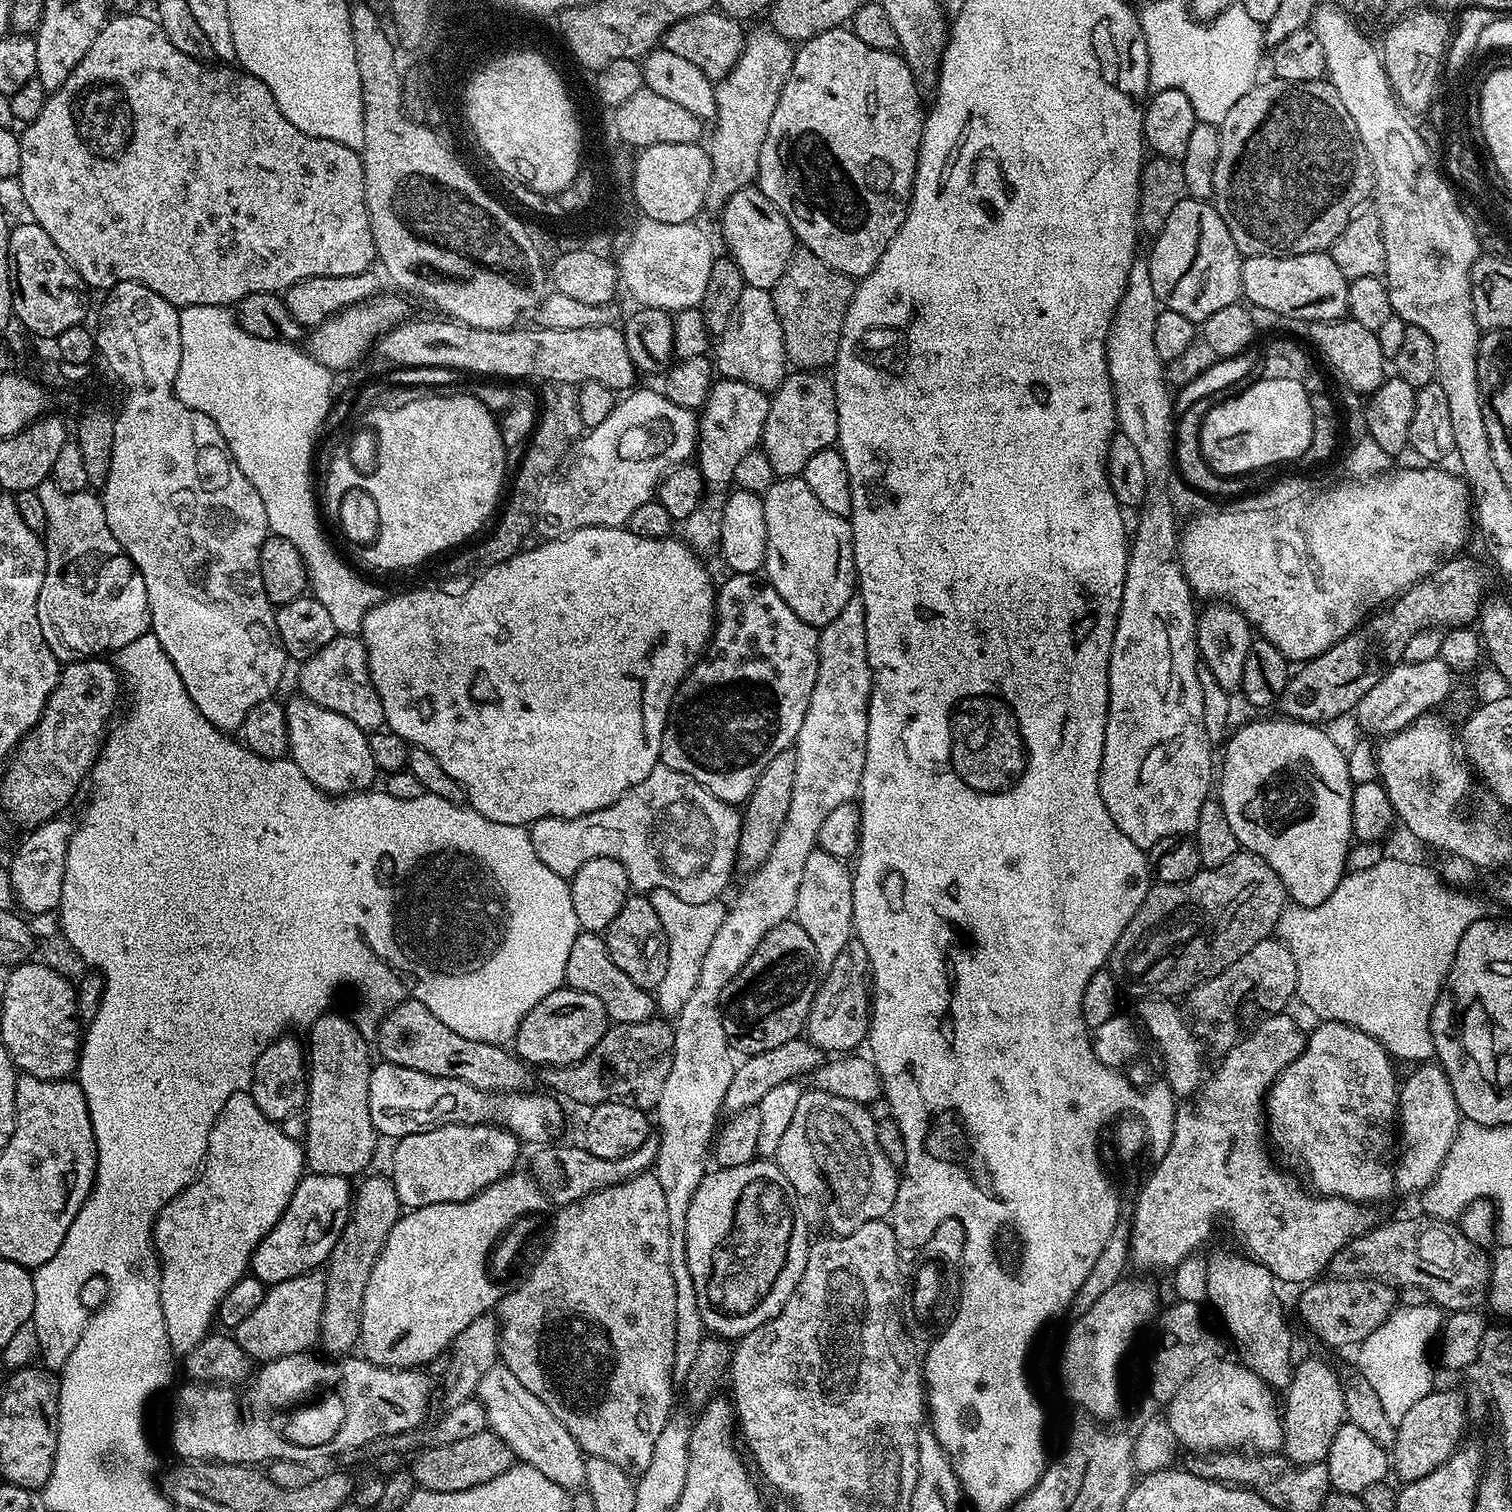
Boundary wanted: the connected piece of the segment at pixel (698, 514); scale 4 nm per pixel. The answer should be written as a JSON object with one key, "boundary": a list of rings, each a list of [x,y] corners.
{"boundary":[[[720,378],[713,383],[704,407],[699,409],[700,435],[696,438],[694,463],[704,479],[704,493],[694,514],[679,521],[678,532],[684,543],[701,558],[708,558],[711,552],[716,554],[720,551],[722,510],[734,484],[734,470],[743,456],[763,441],[766,414],[770,414],[771,405],[769,393],[765,389],[750,386],[750,382]]]}

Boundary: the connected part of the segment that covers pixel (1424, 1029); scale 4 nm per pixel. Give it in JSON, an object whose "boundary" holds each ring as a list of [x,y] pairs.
{"boundary":[[[1385,858],[1370,870],[1345,874],[1334,894],[1318,906],[1285,907],[1276,932],[1294,954],[1294,966],[1298,966],[1296,996],[1307,1011],[1321,1021],[1342,1022],[1370,1034],[1393,1058],[1428,1062],[1434,1056],[1430,1018],[1445,987],[1454,954],[1458,954],[1458,942],[1462,942],[1462,934],[1475,920],[1485,916],[1483,906],[1474,897],[1444,884],[1434,869],[1412,860]]]}

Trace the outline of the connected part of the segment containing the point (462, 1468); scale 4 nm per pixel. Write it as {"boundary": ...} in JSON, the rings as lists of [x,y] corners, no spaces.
{"boundary":[[[490,1430],[473,1434],[471,1438],[461,1438],[459,1442],[450,1442],[446,1446],[425,1447],[423,1451],[424,1453],[410,1465],[410,1471],[413,1485],[416,1488],[424,1488],[430,1494],[470,1490],[474,1486],[482,1486],[496,1478],[498,1474],[505,1472],[507,1468],[513,1467],[514,1464],[510,1446],[506,1446],[506,1442],[502,1442],[502,1438],[498,1438],[498,1434],[494,1434]]]}

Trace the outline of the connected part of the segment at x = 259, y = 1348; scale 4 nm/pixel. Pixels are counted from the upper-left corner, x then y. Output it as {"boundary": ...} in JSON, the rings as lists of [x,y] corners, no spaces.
{"boundary":[[[319,1275],[291,1276],[286,1282],[271,1285],[265,1291],[258,1310],[253,1310],[234,1330],[238,1346],[253,1361],[267,1362],[311,1349],[320,1338],[324,1309],[324,1282]]]}

